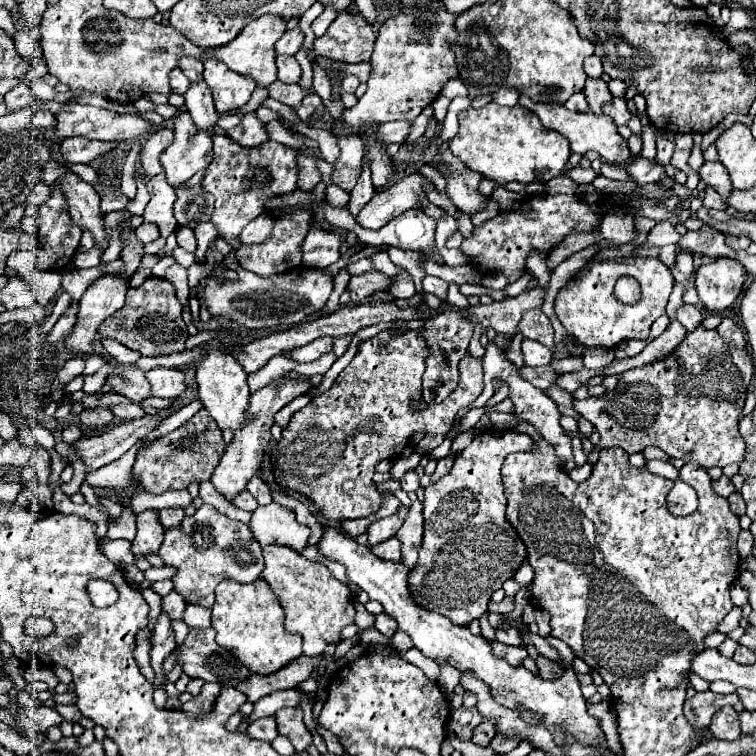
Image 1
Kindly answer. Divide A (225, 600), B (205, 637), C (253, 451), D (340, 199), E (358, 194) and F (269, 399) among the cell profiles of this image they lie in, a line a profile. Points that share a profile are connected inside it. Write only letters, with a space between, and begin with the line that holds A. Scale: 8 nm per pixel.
A
B
C F
D
E

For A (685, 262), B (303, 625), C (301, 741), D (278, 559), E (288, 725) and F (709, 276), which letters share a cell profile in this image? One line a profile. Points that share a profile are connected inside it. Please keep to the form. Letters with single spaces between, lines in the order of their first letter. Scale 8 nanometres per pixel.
A
B D
C E
F

